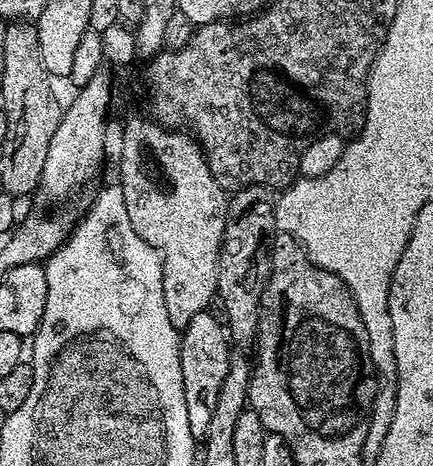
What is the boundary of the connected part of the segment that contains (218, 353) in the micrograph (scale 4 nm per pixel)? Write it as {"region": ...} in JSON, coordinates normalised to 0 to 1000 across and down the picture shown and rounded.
{"region":[[[490,667],[448,676],[448,685],[430,693],[416,719],[420,848],[430,848],[430,899],[439,899],[439,925],[455,942],[471,940],[485,916],[485,899],[492,897],[503,867],[503,848],[513,841],[513,822],[522,815],[522,796],[540,764],[520,691],[501,680]]]}

